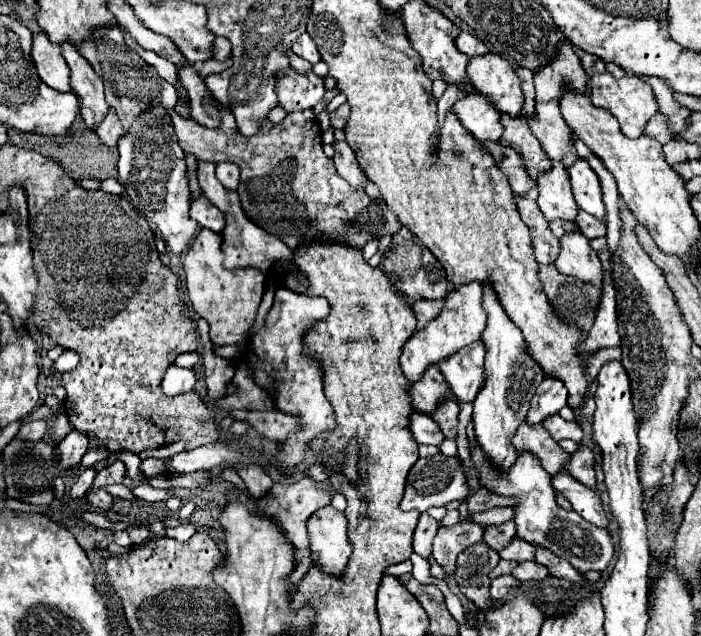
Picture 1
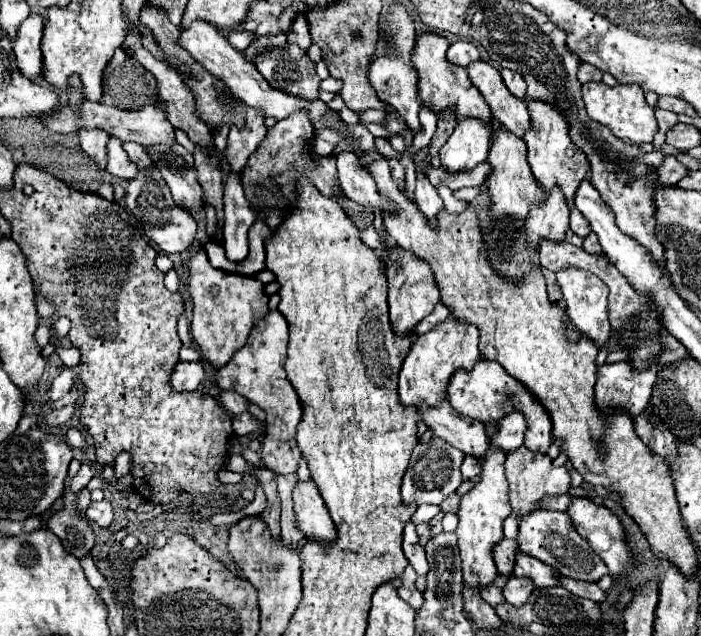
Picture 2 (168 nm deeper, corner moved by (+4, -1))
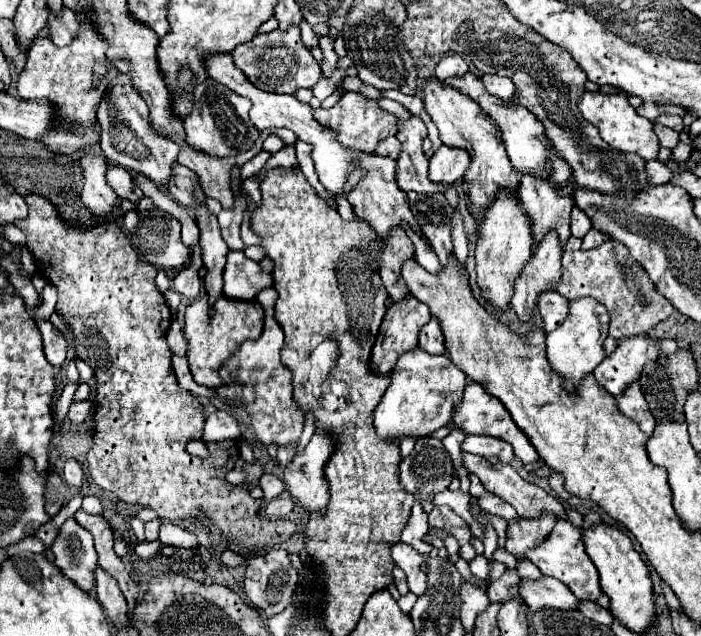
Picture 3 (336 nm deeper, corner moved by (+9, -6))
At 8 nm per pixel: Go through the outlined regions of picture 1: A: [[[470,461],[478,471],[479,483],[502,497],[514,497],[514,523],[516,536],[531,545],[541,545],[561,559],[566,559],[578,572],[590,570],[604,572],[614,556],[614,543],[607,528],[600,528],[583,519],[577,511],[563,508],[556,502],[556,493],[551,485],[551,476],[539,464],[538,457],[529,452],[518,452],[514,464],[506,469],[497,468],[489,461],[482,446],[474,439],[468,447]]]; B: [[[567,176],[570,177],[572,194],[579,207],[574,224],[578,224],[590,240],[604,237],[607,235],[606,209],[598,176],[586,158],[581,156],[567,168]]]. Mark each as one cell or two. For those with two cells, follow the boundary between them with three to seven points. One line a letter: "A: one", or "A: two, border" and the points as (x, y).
A: one
B: two, border (579, 210), (585, 210), (604, 220)

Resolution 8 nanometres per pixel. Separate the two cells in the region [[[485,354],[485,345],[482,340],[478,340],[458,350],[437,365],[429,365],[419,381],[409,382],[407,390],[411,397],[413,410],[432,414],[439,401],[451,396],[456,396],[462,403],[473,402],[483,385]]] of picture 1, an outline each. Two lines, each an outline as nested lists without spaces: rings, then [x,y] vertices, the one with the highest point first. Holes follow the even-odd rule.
[[[474,341],[437,364],[446,384],[462,403],[473,402],[483,385],[485,345]]]
[[[429,365],[419,381],[409,382],[407,390],[413,410],[422,411],[424,414],[432,414],[439,401],[453,396],[437,365]]]

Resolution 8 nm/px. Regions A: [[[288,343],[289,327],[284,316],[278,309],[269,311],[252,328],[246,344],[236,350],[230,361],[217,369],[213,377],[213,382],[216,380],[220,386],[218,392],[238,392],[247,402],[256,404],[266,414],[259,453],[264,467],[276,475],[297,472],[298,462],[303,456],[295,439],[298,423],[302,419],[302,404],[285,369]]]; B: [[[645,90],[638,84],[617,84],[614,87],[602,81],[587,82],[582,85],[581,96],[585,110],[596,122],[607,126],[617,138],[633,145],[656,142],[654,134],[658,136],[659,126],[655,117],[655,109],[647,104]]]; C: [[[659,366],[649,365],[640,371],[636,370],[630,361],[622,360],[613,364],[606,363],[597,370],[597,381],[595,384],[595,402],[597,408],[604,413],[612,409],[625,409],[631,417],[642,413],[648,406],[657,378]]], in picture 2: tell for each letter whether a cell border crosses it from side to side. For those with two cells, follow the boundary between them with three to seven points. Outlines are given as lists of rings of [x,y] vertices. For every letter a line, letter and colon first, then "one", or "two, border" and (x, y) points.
A: one
B: one
C: one

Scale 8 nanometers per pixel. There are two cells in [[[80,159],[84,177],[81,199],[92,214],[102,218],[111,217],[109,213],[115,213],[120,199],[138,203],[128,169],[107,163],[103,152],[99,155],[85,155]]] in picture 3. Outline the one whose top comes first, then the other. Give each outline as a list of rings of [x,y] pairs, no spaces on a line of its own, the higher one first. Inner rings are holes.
[[[105,154],[85,155],[80,158],[80,166],[84,177],[81,190],[83,205],[92,214],[109,218],[111,211],[115,213],[119,198],[106,180],[106,169],[109,166]]]
[[[109,164],[106,169],[107,183],[112,187],[119,199],[126,199],[133,204],[138,203],[138,196],[133,188],[134,183],[128,169]]]

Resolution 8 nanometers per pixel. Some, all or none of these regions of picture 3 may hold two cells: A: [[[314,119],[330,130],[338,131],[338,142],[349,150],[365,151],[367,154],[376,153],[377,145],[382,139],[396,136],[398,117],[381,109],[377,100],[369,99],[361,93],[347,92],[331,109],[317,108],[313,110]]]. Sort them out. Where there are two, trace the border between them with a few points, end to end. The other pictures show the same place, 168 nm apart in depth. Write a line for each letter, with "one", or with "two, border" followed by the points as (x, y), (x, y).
A: one

